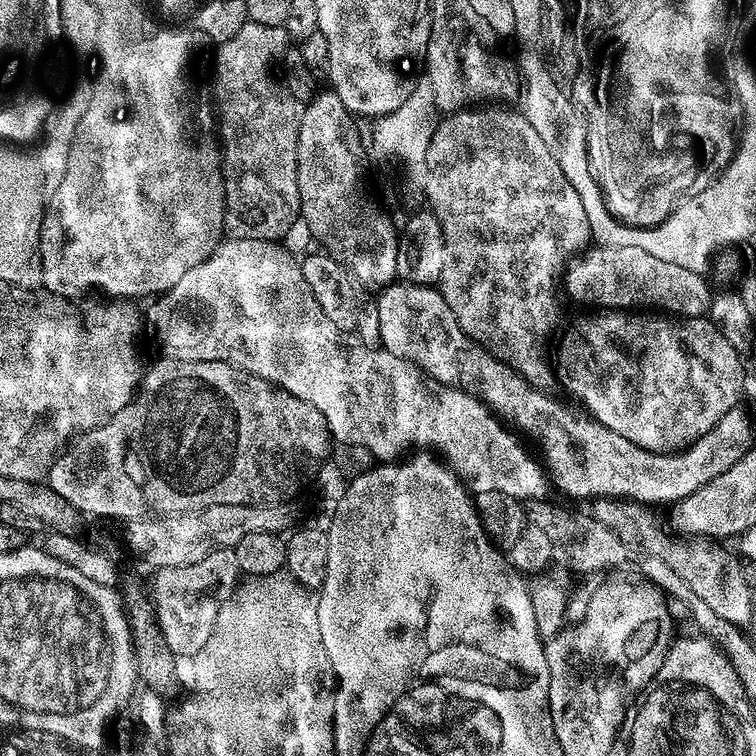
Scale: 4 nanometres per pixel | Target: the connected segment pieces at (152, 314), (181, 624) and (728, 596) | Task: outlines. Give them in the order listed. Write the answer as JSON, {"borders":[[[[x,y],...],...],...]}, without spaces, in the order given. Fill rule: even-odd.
{"borders":[[[[258,238],[221,239],[220,245],[212,251],[210,258],[206,258],[206,262],[198,262],[198,266],[194,266],[194,270],[186,270],[186,274],[182,274],[182,279],[179,282],[174,282],[171,290],[159,295],[154,302],[156,305],[149,312],[146,312],[147,319],[148,316],[152,319],[152,328],[156,331],[156,340],[160,343],[161,350],[164,351],[161,353],[170,360],[226,362],[227,364],[238,366],[258,378],[269,380],[272,384],[278,385],[282,390],[286,390],[290,394],[310,402],[310,406],[314,406],[314,410],[318,410],[322,414],[322,418],[326,418],[328,428],[332,431],[333,441],[342,444],[353,444],[354,446],[364,446],[366,450],[370,450],[370,454],[377,461],[399,461],[405,455],[403,452],[407,448],[416,447],[416,450],[431,450],[437,457],[442,458],[443,463],[447,465],[452,475],[464,485],[469,493],[498,491],[506,498],[513,496],[514,499],[520,500],[519,502],[527,502],[539,497],[543,493],[540,491],[543,490],[544,484],[546,488],[545,469],[535,459],[533,459],[534,461],[527,460],[516,449],[515,442],[503,432],[505,429],[493,419],[483,404],[473,400],[466,393],[458,391],[457,388],[447,388],[442,382],[430,378],[417,364],[406,362],[406,358],[398,358],[398,354],[390,354],[382,346],[369,346],[359,342],[347,344],[344,341],[347,340],[345,333],[337,330],[334,322],[330,322],[330,318],[326,318],[326,314],[322,314],[322,306],[318,306],[318,298],[314,298],[310,286],[306,286],[306,278],[300,269],[300,260],[297,257],[292,257],[283,248],[284,246],[283,243],[275,240],[259,240]]],[[[235,551],[206,554],[202,562],[190,566],[166,566],[155,569],[150,601],[162,638],[177,658],[187,658],[200,649],[210,636],[218,610],[232,596],[242,573]]],[[[600,498],[593,508],[590,508],[591,515],[602,522],[612,531],[623,544],[635,546],[641,544],[648,548],[647,555],[656,557],[674,570],[718,618],[722,618],[728,624],[739,626],[744,624],[752,616],[752,594],[748,590],[748,580],[744,577],[744,572],[728,557],[728,552],[724,548],[719,548],[719,543],[708,538],[688,538],[692,540],[675,540],[672,536],[667,536],[660,529],[660,524],[656,521],[656,516],[651,507],[640,502],[629,502],[624,498]]]]}

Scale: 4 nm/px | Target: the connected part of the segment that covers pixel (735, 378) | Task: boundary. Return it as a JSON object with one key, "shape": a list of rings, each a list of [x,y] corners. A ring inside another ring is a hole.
{"shape":[[[592,310],[589,316],[580,316],[564,332],[564,341],[560,344],[560,372],[558,368],[558,380],[568,387],[572,396],[577,396],[586,407],[589,408],[591,419],[596,420],[602,426],[614,430],[614,434],[622,434],[630,442],[637,444],[639,448],[645,448],[647,452],[660,452],[673,454],[688,449],[706,430],[710,430],[733,407],[734,402],[740,396],[744,388],[744,364],[742,356],[735,352],[729,342],[717,330],[708,318],[661,318],[656,314],[637,314],[632,310]]]}

